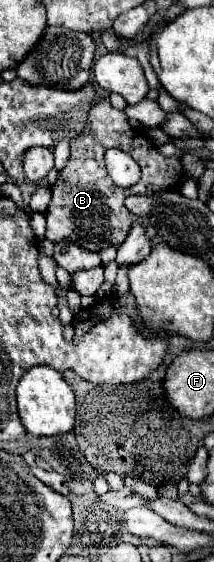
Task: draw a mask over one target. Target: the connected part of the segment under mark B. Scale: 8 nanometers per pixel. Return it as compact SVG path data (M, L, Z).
M108 98L98 100L96 106L92 106L88 118L92 118L94 134L88 134L88 138L76 138L76 142L70 144L70 160L58 174L58 182L52 188L46 240L54 244L60 240L70 240L78 246L84 246L86 250L100 252L106 246L120 246L130 226L136 222L134 214L124 206L124 198L130 196L132 188L120 188L108 176L104 166L106 148L120 148L134 156L142 168L142 178L136 186L168 186L180 192L184 168L182 156L162 156L146 134L130 128L126 114L112 108Z

